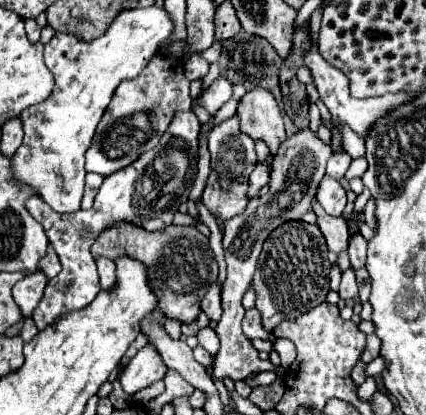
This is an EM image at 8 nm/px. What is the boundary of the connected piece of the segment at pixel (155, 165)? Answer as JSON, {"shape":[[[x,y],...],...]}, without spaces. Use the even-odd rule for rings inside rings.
{"shape":[[[178,111],[172,117],[172,123],[162,135],[158,147],[140,155],[140,159],[136,159],[136,163],[132,163],[130,167],[124,167],[104,179],[94,199],[94,205],[88,211],[80,209],[76,213],[56,213],[40,197],[28,199],[28,211],[38,223],[42,223],[62,263],[62,271],[48,281],[42,299],[32,313],[32,319],[38,329],[44,329],[48,323],[52,323],[52,319],[56,319],[56,315],[62,315],[64,311],[86,307],[98,295],[100,279],[90,249],[96,235],[104,227],[120,221],[134,221],[140,223],[146,231],[158,231],[170,225],[174,211],[178,211],[180,203],[188,201],[188,195],[194,185],[198,163],[198,133],[200,121],[196,119],[194,111]],[[146,173],[152,173],[154,177],[150,179],[150,187],[146,185],[140,195],[140,181],[144,181]]]}

